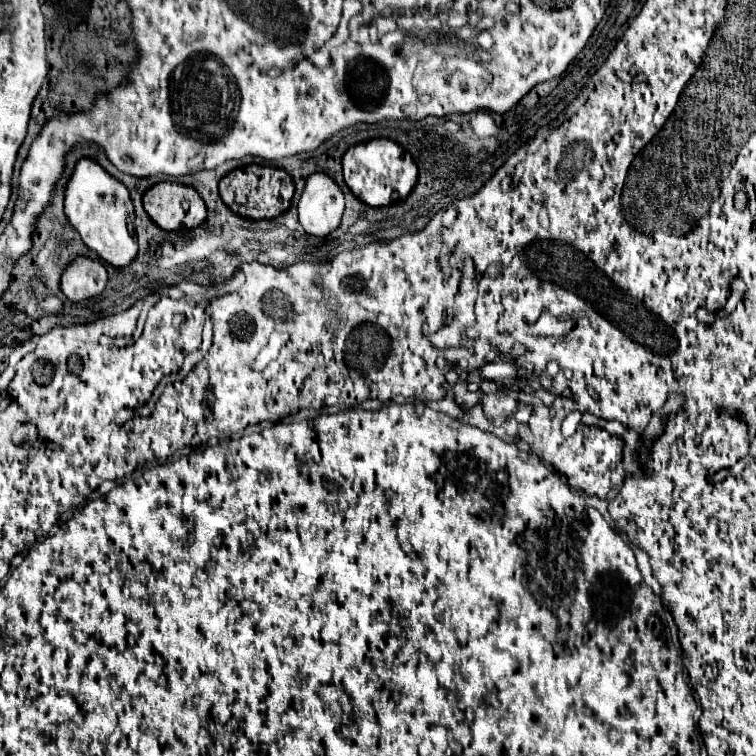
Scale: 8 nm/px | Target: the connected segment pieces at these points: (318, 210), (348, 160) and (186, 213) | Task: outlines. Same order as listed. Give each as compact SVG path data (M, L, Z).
M314 172L306 180L306 188L298 202L298 216L304 230L312 236L326 236L338 228L344 212L342 188L322 172Z
M372 138L368 142L360 142L348 148L342 158L342 166L344 166L344 180L352 190L352 194L374 208L406 200L406 196L410 194L410 190L418 180L418 168L412 156L398 142L388 138Z
M158 182L142 196L144 210L164 230L196 228L206 220L206 206L192 186Z

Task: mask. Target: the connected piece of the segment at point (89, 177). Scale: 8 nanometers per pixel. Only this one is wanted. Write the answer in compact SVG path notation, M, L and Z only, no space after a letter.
M80 158L76 162L74 172L66 182L64 210L70 224L82 236L84 244L92 252L100 254L102 260L118 268L124 268L134 260L138 252L138 242L134 236L134 224L132 224L134 206L128 188L120 180L112 178L96 160Z

